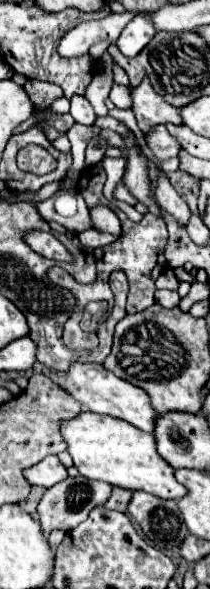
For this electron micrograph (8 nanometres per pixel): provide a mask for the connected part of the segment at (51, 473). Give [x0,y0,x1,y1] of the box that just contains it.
[25,456,67,488]

